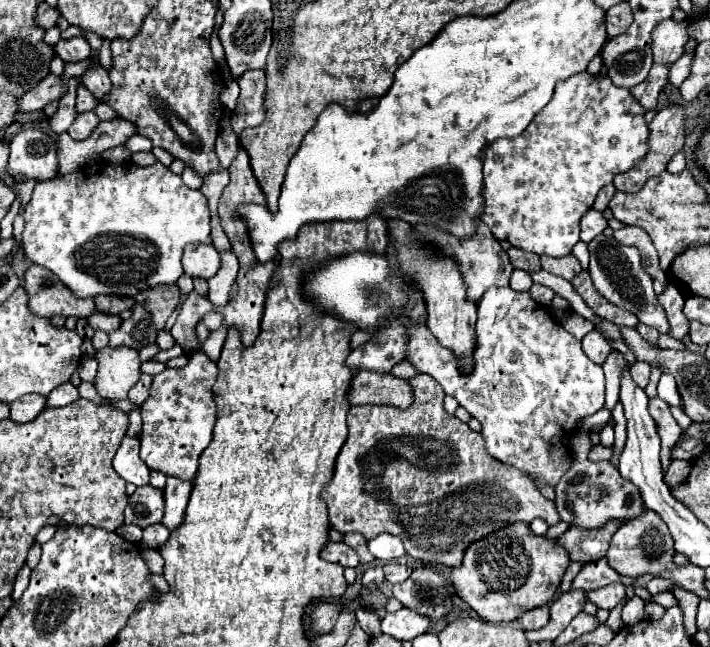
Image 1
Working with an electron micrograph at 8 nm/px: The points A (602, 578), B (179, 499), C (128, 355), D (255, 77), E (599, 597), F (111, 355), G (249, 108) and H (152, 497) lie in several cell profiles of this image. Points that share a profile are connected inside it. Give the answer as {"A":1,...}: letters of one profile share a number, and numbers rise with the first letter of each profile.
{"A":1,"B":2,"C":3,"D":4,"E":5,"F":3,"G":4,"H":6}

